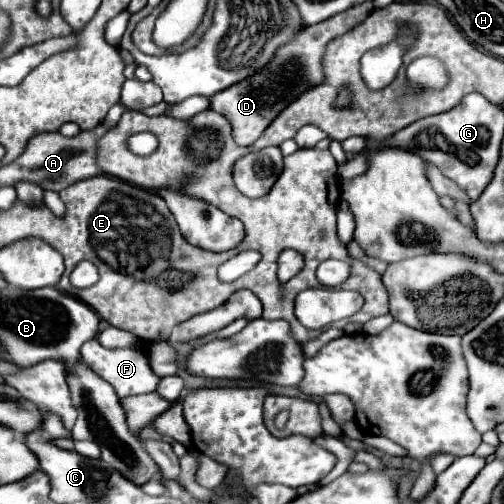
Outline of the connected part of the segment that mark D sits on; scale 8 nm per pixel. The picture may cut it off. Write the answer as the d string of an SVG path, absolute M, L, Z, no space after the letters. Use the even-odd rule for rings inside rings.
M364 1L344 13L338 13L330 17L328 21L322 21L318 25L306 27L302 33L298 33L288 45L280 47L274 55L274 59L258 71L254 77L244 79L242 83L236 83L222 93L216 93L212 97L212 109L216 113L222 113L234 127L234 143L236 145L252 145L264 129L270 125L270 121L290 103L294 101L302 91L322 81L322 57L326 51L326 45L350 29L354 29L358 23L362 23L372 13L372 1Z

